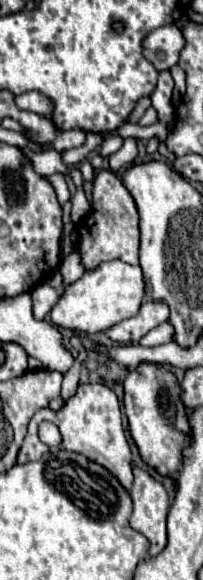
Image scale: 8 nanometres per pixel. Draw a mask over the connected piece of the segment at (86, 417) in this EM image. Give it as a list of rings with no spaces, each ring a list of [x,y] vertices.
[[[79,385],[77,393],[65,403],[65,407],[61,411],[51,411],[51,409],[41,409],[33,415],[31,423],[29,423],[29,431],[27,437],[23,441],[23,447],[19,451],[19,459],[17,463],[27,463],[27,461],[37,461],[43,453],[47,451],[55,451],[49,445],[43,445],[41,439],[37,437],[37,425],[41,421],[51,421],[59,427],[61,431],[61,445],[59,449],[65,451],[75,451],[85,455],[87,459],[103,465],[105,469],[109,469],[125,489],[131,489],[131,481],[133,481],[133,473],[131,473],[131,449],[123,431],[123,421],[121,421],[121,407],[117,401],[117,395],[105,387],[105,385]]]

